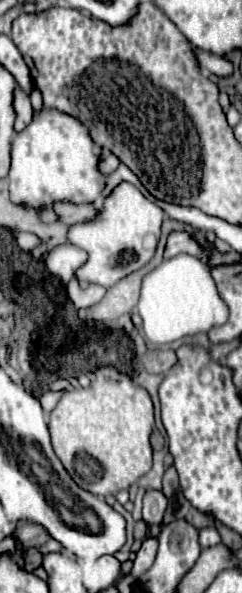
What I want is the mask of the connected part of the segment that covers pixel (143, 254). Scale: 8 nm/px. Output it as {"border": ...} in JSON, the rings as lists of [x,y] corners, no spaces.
{"border":[[[122,181],[116,185],[94,219],[70,225],[68,229],[68,243],[88,253],[86,263],[76,271],[78,281],[112,287],[122,277],[144,267],[154,257],[162,219],[164,209],[146,199],[132,183]]]}

